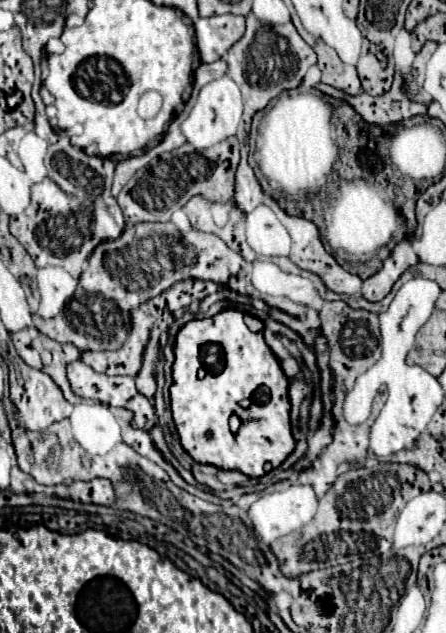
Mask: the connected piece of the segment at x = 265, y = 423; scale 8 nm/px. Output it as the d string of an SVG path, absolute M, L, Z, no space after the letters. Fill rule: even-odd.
M225 309L221 313L217 313L215 317L211 319L195 319L195 321L189 321L179 333L177 333L177 339L175 339L175 363L173 363L173 385L171 385L171 411L173 411L173 421L175 421L175 427L177 427L177 433L179 433L179 439L181 439L181 445L183 449L197 461L197 463L205 463L205 465L215 465L217 469L225 469L225 471L241 471L243 475L247 477L263 477L267 471L267 463L271 465L269 469L275 469L279 467L293 451L295 451L295 439L293 439L293 433L291 433L291 421L289 421L289 413L291 413L291 401L289 401L289 379L287 375L283 373L281 369L281 363L279 359L273 355L273 351L267 347L265 339L261 333L253 333L247 325L245 325L245 319L243 319L243 313L235 311L235 309ZM199 367L203 367L207 371L207 375L203 379L197 379L197 371ZM243 399L251 399L251 409L243 409L239 405L239 401ZM237 413L237 417L241 419L241 429L237 435L233 435L229 431L229 417Z

